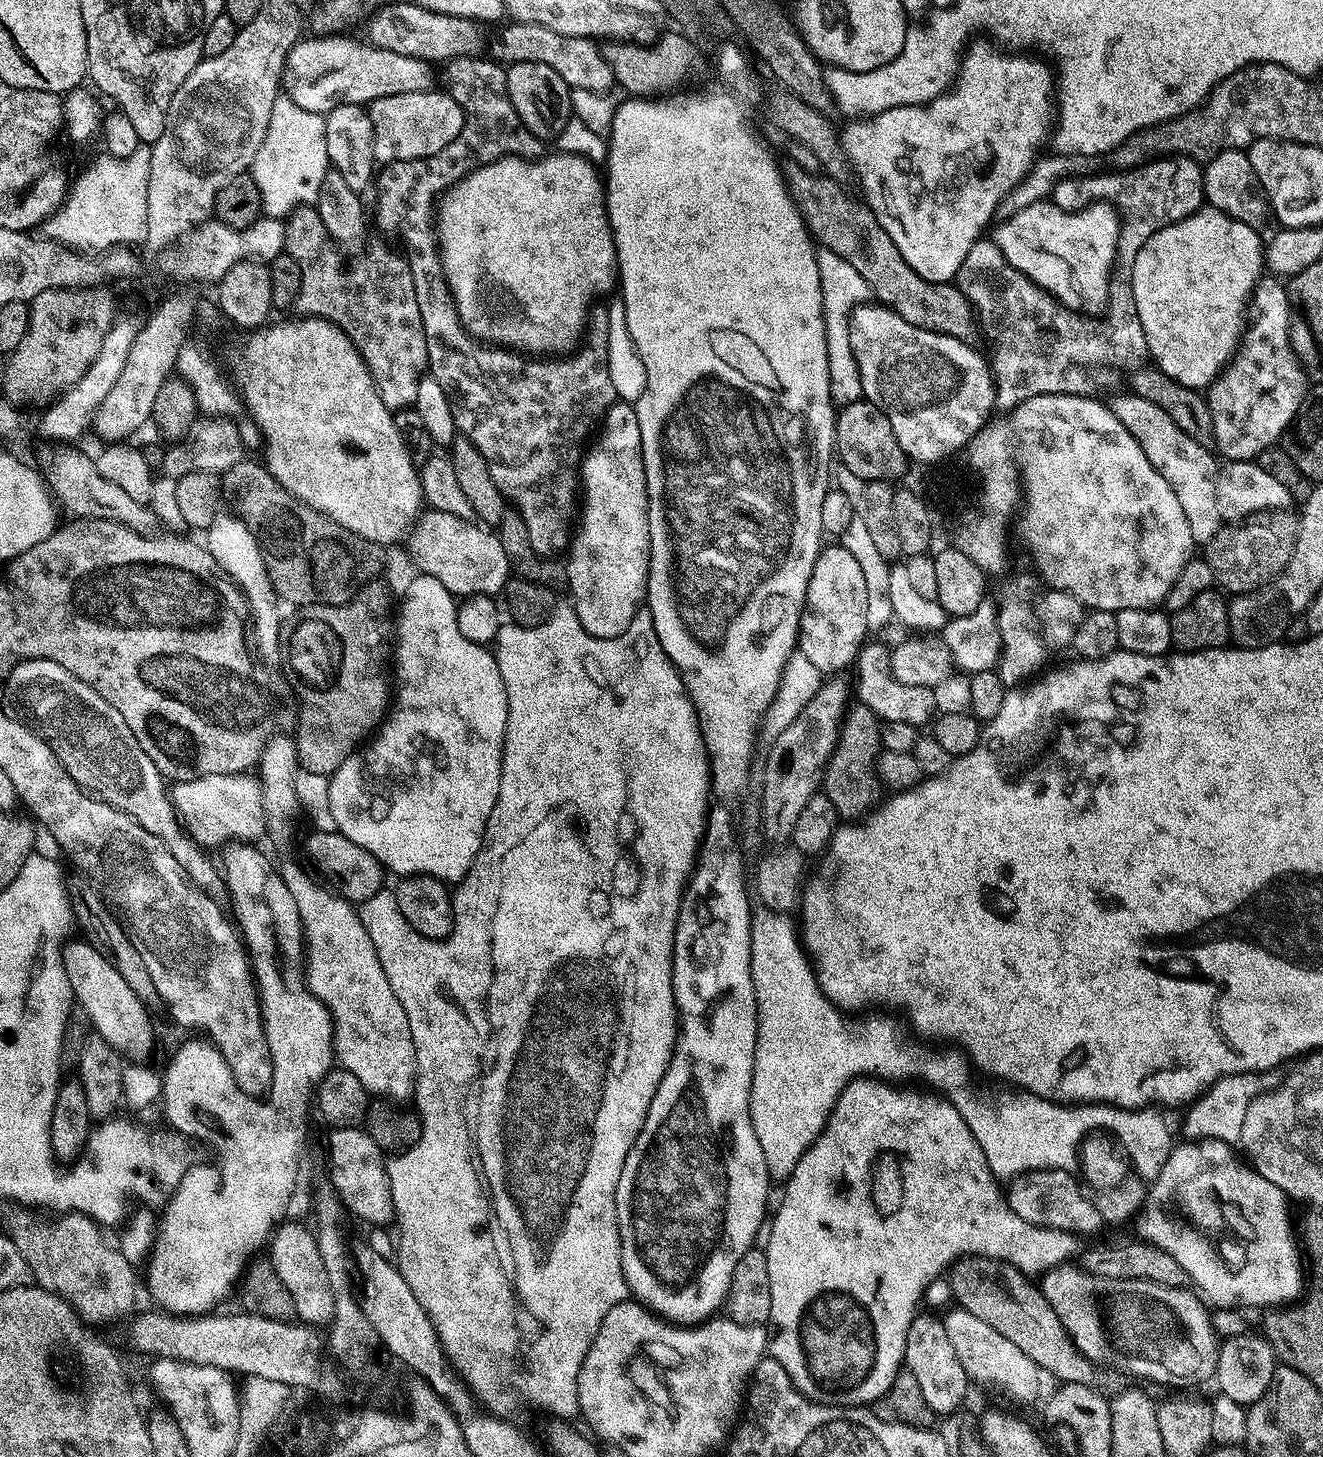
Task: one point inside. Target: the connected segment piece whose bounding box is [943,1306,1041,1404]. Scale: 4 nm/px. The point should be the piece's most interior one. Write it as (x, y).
(988, 1358)

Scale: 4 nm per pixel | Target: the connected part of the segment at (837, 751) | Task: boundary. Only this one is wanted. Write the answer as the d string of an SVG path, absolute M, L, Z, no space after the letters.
M856 702L847 709L839 733L839 740L836 748L832 752L832 757L828 760L828 765L824 770L822 792L830 798L830 802L835 806L837 813L844 818L856 818L865 813L874 802L872 800L872 780L874 784L874 772L871 767L864 765L864 752L860 748L877 747L878 744L878 721L876 716L867 706Z

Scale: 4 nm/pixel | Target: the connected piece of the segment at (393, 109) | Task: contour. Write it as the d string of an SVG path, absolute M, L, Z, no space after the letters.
M436 91L394 94L372 101L368 113L374 126L377 163L386 165L394 161L431 159L456 140L464 125L463 108L451 93Z

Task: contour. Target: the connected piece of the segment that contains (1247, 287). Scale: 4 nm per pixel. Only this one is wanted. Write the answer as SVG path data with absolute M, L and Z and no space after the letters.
M1202 206L1178 223L1150 234L1146 246L1138 250L1132 271L1134 306L1138 306L1151 363L1174 378L1174 382L1187 388L1207 389L1231 360L1246 327L1244 307L1248 304L1248 295L1253 295L1256 281L1265 267L1264 244L1260 235L1257 229L1230 218L1222 210Z

